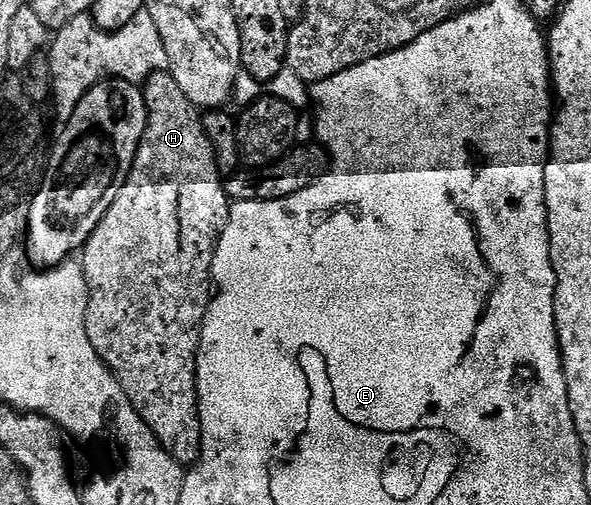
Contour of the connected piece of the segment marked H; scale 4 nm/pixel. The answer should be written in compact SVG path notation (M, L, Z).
M169 71L154 72L144 82L144 95L146 98L146 129L144 138L138 144L138 153L134 159L132 170L120 190L116 194L116 202L108 206L108 214L96 226L96 230L88 238L86 247L80 253L80 265L86 275L86 288L90 291L90 301L86 307L86 329L88 338L100 354L100 358L110 367L115 378L120 382L124 394L132 402L132 406L140 414L140 418L154 432L162 447L173 460L183 466L197 464L202 454L202 427L198 421L198 343L202 333L202 323L206 317L206 311L210 308L212 299L212 277L210 267L214 251L218 245L220 234L230 217L230 205L232 203L226 195L224 177L218 170L218 163L214 160L214 147L204 134L202 129L202 116L199 109L194 107L188 98L184 98L184 90L176 86L176 78L171 76Z

